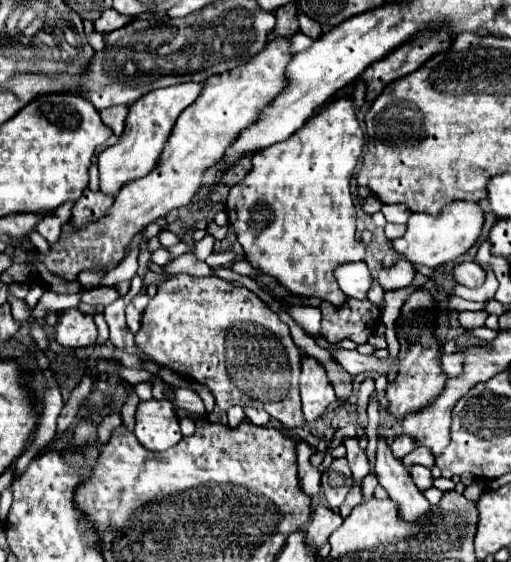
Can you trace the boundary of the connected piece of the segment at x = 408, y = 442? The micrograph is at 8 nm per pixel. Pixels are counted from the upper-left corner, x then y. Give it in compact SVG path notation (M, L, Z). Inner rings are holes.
M404 433L400 435L400 437L396 437L394 439L394 443L390 445L390 449L392 449L392 453L394 453L394 457L404 457L404 455L408 455L410 451L414 451L416 449L416 443L414 443L414 439L412 437L406 437Z

